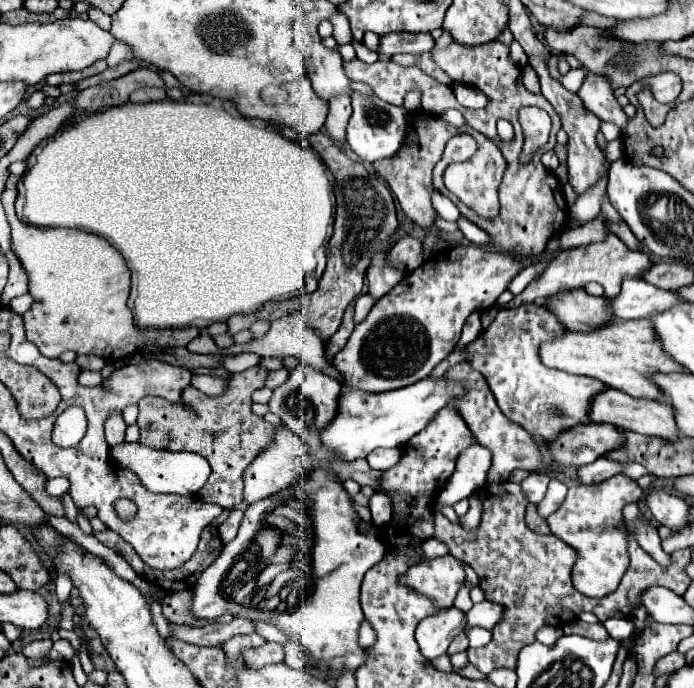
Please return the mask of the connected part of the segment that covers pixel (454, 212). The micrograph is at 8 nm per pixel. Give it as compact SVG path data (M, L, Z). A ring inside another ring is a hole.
M438 191L432 193L432 205L434 205L436 213L438 213L442 219L446 219L446 221L456 221L456 219L460 217L458 207L456 207L448 197L444 197L444 195L438 193Z

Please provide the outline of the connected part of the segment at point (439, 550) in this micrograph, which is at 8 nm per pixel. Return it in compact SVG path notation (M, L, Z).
M426 539L426 541L422 543L422 555L424 555L426 559L442 557L442 555L446 555L446 553L448 553L446 545L442 545L442 543L436 541L436 539Z

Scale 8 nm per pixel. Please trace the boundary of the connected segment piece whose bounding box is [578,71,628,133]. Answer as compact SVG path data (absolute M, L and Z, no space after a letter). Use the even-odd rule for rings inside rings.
M588 71L586 81L582 83L578 95L584 101L584 107L588 111L592 111L602 121L610 121L610 123L618 125L620 131L624 133L624 129L628 125L628 115L618 105L616 97L610 89L610 83L602 75Z

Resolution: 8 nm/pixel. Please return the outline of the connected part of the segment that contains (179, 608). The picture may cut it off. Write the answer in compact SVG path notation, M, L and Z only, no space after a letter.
M182 591L182 593L168 593L166 601L162 601L162 611L166 615L166 619L170 623L184 623L184 625L192 625L194 623L194 615L188 609L192 591Z

